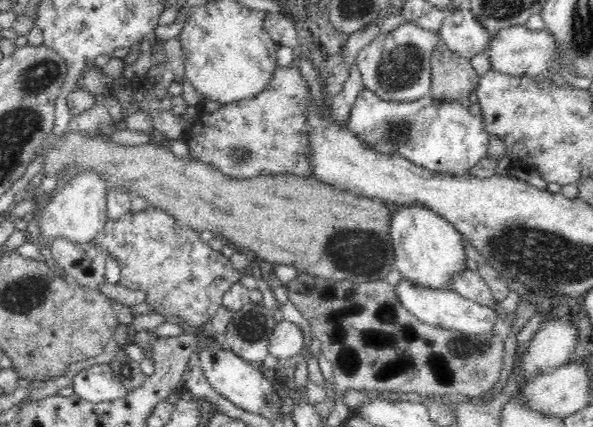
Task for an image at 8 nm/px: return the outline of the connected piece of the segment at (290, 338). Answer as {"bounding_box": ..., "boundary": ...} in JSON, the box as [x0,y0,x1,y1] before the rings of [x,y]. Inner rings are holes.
{"bounding_box":[269,319,304,359],"boundary":[[[283,319],[277,323],[274,332],[269,340],[269,353],[275,358],[288,359],[296,357],[304,345],[303,331],[300,331],[299,325],[290,323]]]}

